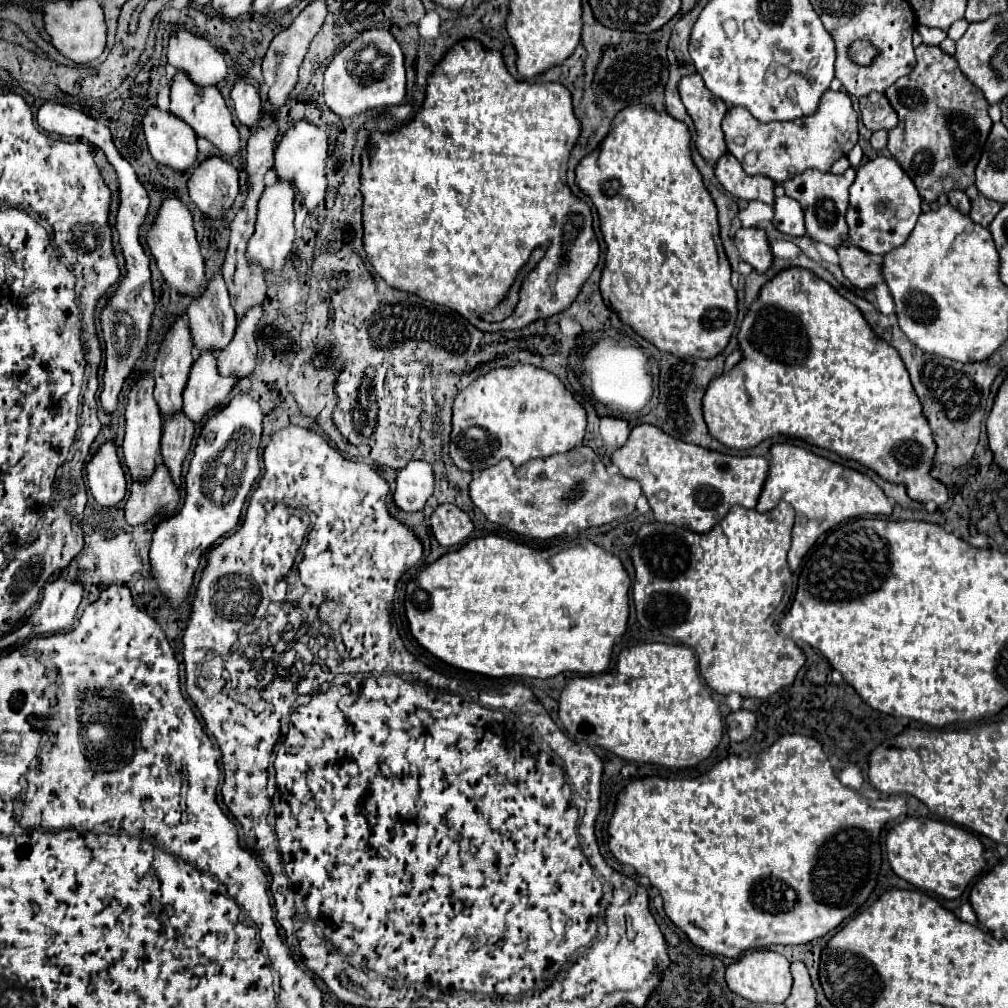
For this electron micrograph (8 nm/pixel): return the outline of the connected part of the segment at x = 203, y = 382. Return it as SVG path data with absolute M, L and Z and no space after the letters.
M203 353L195 359L189 383L183 393L183 413L199 425L205 415L227 401L235 385L233 377L219 377L215 367L215 353Z

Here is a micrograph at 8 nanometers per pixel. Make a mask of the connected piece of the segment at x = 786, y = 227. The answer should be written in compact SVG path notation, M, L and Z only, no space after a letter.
M787 195L777 197L773 225L787 235L805 235L804 213L799 202Z

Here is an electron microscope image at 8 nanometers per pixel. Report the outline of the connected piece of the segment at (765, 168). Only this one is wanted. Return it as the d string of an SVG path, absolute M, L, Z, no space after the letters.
M829 91L823 95L819 109L811 117L797 121L759 123L747 109L731 107L723 119L723 133L729 153L733 153L749 175L765 175L775 183L783 183L805 169L831 171L831 165L845 157L859 139L859 115L845 91Z

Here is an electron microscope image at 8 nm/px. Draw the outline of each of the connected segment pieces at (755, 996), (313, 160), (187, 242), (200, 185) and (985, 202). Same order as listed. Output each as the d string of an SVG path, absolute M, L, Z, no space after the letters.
M769 949L753 951L753 953L747 953L745 957L741 957L739 961L731 963L727 967L725 979L727 979L727 985L733 993L737 993L737 995L741 995L749 1001L755 1001L755 1003L783 1003L789 997L789 991L793 987L793 977L789 973L789 965L791 965L791 961L785 959L777 951L769 951Z
M297 121L281 139L281 143L275 149L275 173L279 179L289 181L295 187L295 201L307 207L309 213L313 213L327 193L327 181L325 181L325 157L327 157L327 137L325 133L307 123Z
M167 197L163 201L153 227L147 233L147 243L151 247L151 255L155 257L159 271L163 273L165 283L181 295L197 295L205 281L205 259L195 239L191 213L179 199Z
M209 157L191 173L189 195L205 217L223 221L239 195L237 169L221 157Z
M979 195L975 201L971 201L971 213L969 213L969 217L975 221L975 223L979 223L979 225L983 225L983 227L987 227L991 221L993 221L993 217L1001 211L1001 205L997 205L995 201L989 201L987 197L983 197L983 195Z

